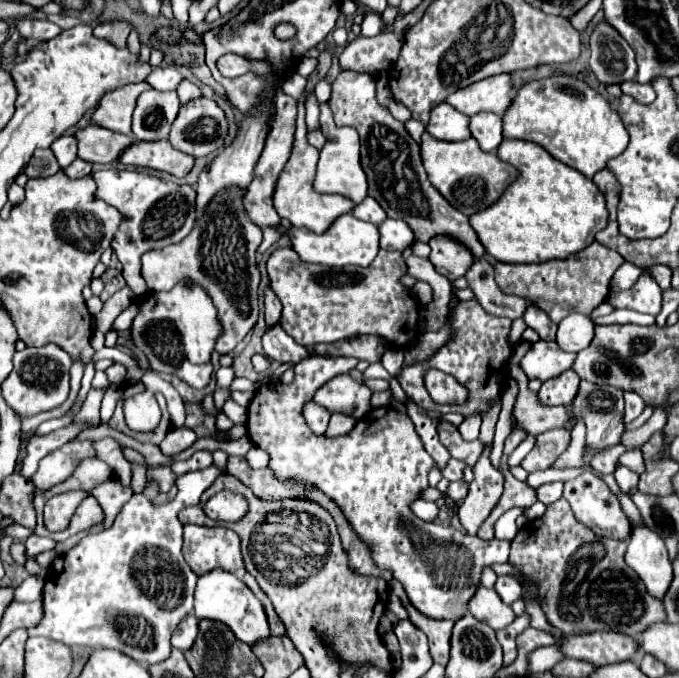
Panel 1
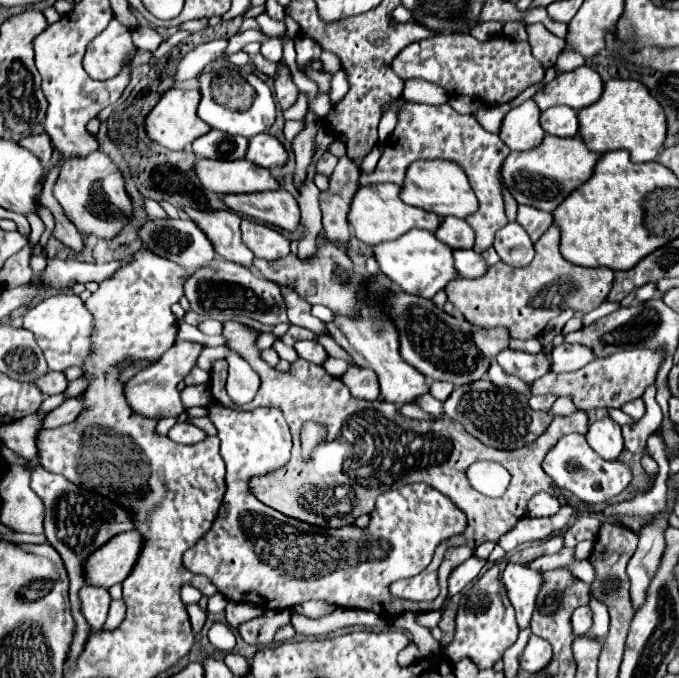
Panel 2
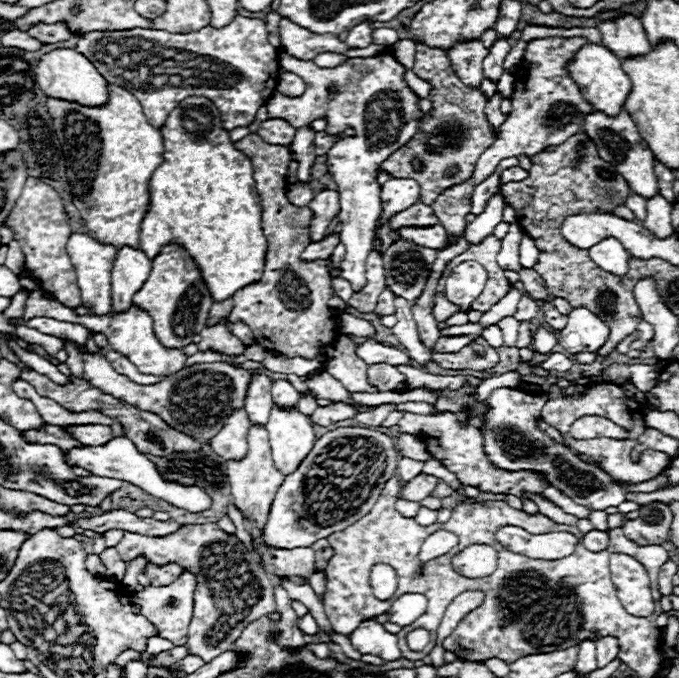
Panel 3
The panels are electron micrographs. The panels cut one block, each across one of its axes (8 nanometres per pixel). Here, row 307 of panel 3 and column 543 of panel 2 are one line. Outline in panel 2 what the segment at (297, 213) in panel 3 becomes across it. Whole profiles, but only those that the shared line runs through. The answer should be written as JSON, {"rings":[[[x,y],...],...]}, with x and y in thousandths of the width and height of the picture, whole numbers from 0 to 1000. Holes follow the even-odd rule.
{"rings":[[[810,333],[786,360],[789,378],[775,395],[754,395],[742,386],[733,386],[730,392],[722,392],[707,410],[666,413],[666,419],[657,425],[660,442],[695,478],[742,481],[751,487],[754,499],[769,501],[789,499],[810,469],[837,454],[866,463],[892,442],[904,404],[895,395],[857,395],[834,386],[825,378],[822,357],[816,351],[825,351],[825,342],[819,333]]]}

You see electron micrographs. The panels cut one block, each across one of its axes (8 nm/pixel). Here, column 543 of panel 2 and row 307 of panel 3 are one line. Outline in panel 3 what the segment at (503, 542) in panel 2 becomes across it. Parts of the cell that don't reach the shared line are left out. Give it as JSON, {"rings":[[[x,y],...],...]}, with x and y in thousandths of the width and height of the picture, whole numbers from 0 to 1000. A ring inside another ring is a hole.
{"rings":[[[769,437],[766,448],[763,448],[763,460],[757,463],[757,469],[763,475],[778,475],[778,472],[784,472],[792,463],[792,457],[795,457],[795,451],[792,451],[792,445],[786,440]]]}

